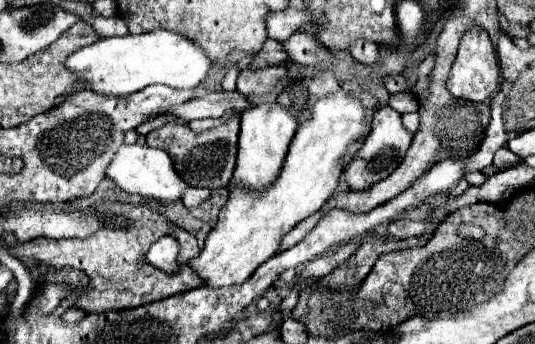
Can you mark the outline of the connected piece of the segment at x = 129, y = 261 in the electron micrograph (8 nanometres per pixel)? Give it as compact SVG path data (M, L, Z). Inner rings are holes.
M101 202L97 204L101 212L107 214L117 214L125 216L129 220L129 226L125 230L111 230L111 228L101 228L89 238L63 238L63 240L51 240L51 238L35 238L31 242L19 244L17 252L21 256L35 258L41 264L53 266L53 268L79 268L85 274L89 274L89 290L77 300L77 308L83 308L85 312L107 312L107 310L127 310L127 308L137 308L149 302L157 302L163 298L169 298L173 294L191 290L191 288L201 288L203 280L197 276L197 272L191 270L189 260L199 256L199 246L195 236L189 232L177 228L175 224L169 224L163 214L153 212L145 206L131 206L131 204L119 204L119 202ZM165 234L175 234L181 252L179 258L185 258L181 264L181 270L175 276L167 276L159 272L157 268L139 264L149 250L149 246L155 242L155 236L165 236Z

